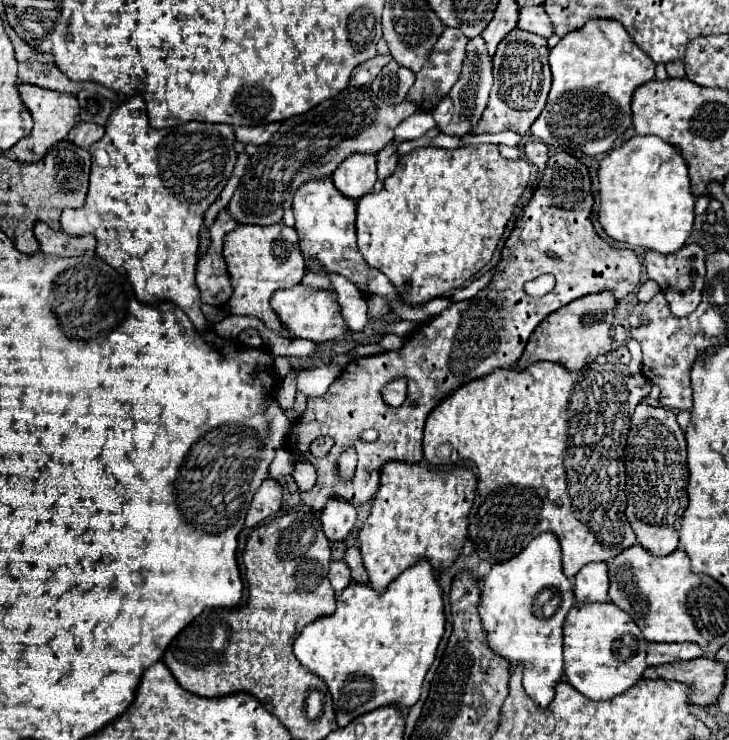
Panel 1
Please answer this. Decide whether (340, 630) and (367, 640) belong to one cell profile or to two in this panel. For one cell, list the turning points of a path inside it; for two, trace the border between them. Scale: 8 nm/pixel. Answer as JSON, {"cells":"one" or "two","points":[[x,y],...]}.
{"cells":"one","points":[[353,633]]}

